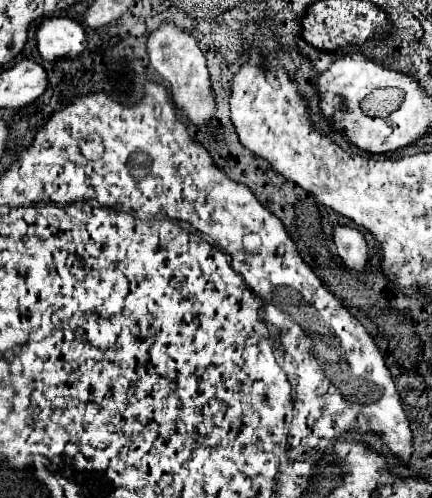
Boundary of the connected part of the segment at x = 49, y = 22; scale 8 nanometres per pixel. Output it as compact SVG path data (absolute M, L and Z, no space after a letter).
M49 17L35 31L37 51L45 61L59 61L59 59L73 59L85 47L85 29L81 23L69 17Z

